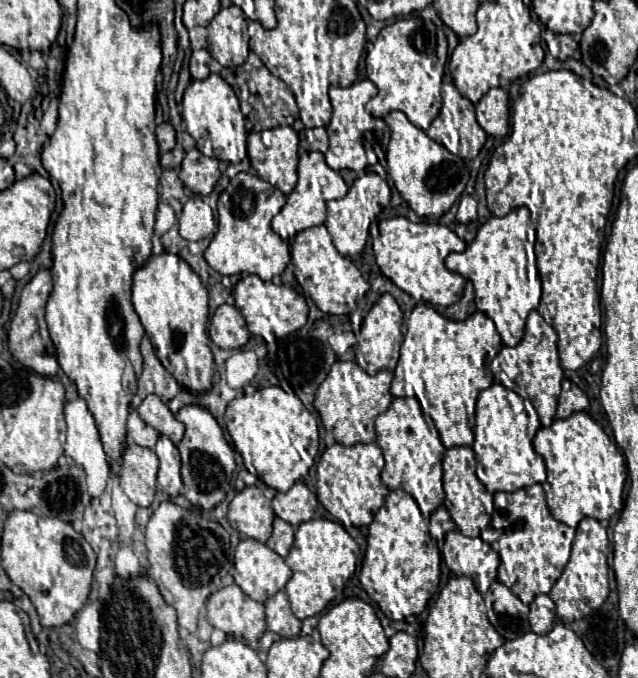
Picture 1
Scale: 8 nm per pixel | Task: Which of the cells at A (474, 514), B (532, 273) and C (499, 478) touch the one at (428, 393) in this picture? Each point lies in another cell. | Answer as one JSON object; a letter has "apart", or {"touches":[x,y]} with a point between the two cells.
{"A":{"touches":[458,445]},"B":{"touches":[494,325]},"C":{"touches":[475,412]}}

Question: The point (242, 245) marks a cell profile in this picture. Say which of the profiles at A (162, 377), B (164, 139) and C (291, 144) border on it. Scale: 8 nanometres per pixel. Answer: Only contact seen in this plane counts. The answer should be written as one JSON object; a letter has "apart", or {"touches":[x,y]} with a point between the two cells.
{"A":"apart","B":"apart","C":{"touches":[271,184]}}

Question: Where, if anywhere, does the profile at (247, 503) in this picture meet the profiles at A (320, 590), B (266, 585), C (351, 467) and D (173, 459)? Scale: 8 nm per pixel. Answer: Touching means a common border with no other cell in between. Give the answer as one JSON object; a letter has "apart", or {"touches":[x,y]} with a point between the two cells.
{"A":"apart","B":{"touches":[254,538]},"C":"apart","D":"apart"}

